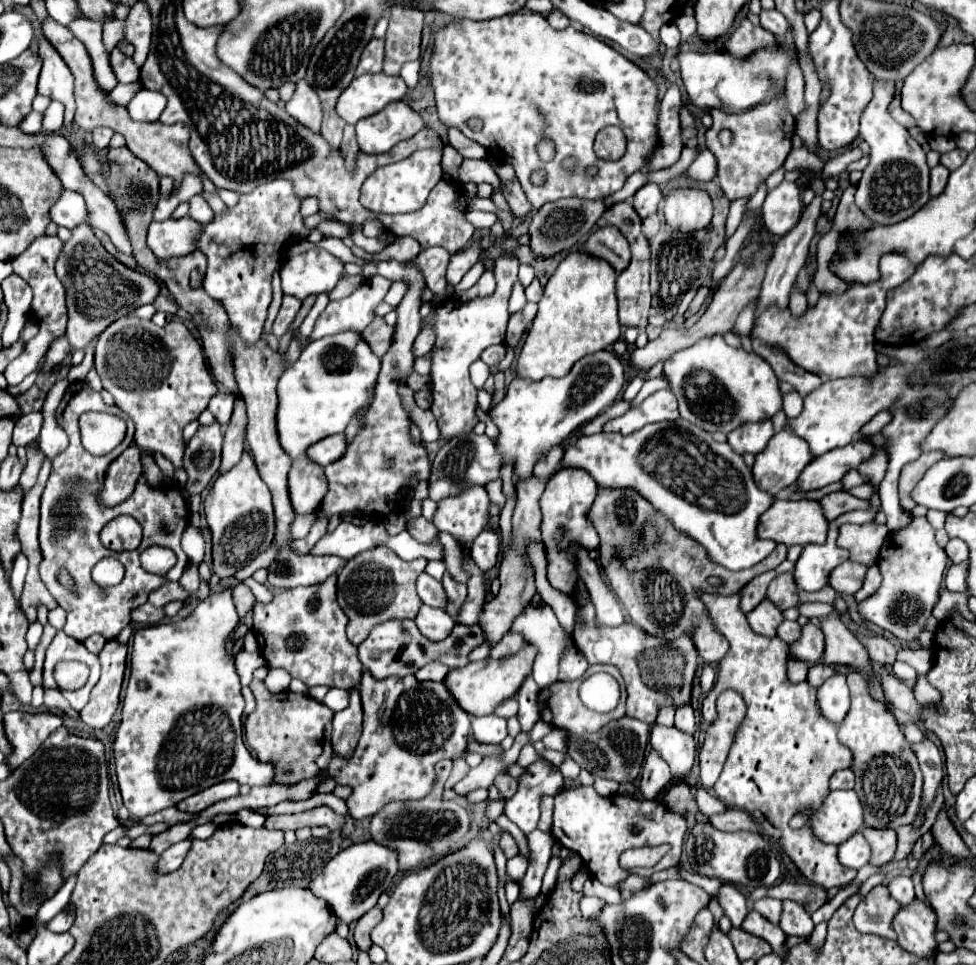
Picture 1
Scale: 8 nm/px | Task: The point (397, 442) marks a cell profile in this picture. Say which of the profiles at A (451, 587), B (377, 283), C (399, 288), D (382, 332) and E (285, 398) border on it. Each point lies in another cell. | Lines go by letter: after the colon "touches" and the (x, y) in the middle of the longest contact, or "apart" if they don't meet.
A: apart
B: touches (384, 276)
C: touches (404, 293)
D: touches (390, 343)
E: touches (375, 382)

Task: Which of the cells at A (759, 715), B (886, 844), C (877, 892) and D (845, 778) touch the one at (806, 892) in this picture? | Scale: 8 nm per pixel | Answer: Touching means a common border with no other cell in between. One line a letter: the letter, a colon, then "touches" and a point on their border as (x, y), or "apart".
A: touches (820, 886)
B: apart
C: apart
D: apart

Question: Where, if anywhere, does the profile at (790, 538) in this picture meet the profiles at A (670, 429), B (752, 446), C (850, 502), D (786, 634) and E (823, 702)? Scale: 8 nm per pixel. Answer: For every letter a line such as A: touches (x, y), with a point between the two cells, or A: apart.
A: touches (757, 524)
B: apart
C: touches (822, 512)
D: apart
E: apart

